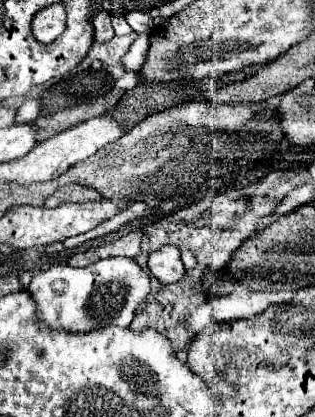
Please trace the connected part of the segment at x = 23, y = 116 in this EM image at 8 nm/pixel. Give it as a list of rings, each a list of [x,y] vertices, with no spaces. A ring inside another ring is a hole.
[[[28,98],[24,100],[24,104],[18,108],[18,114],[16,114],[16,122],[22,124],[22,122],[32,122],[36,120],[40,114],[40,100],[36,98]]]

